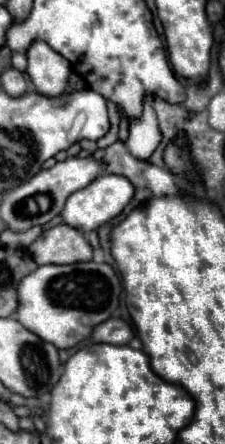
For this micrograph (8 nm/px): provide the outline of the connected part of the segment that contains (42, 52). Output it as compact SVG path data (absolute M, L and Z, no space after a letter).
M36 41L28 49L28 75L36 91L48 97L62 95L68 85L68 77L72 73L72 65L60 53L50 49L46 43Z

